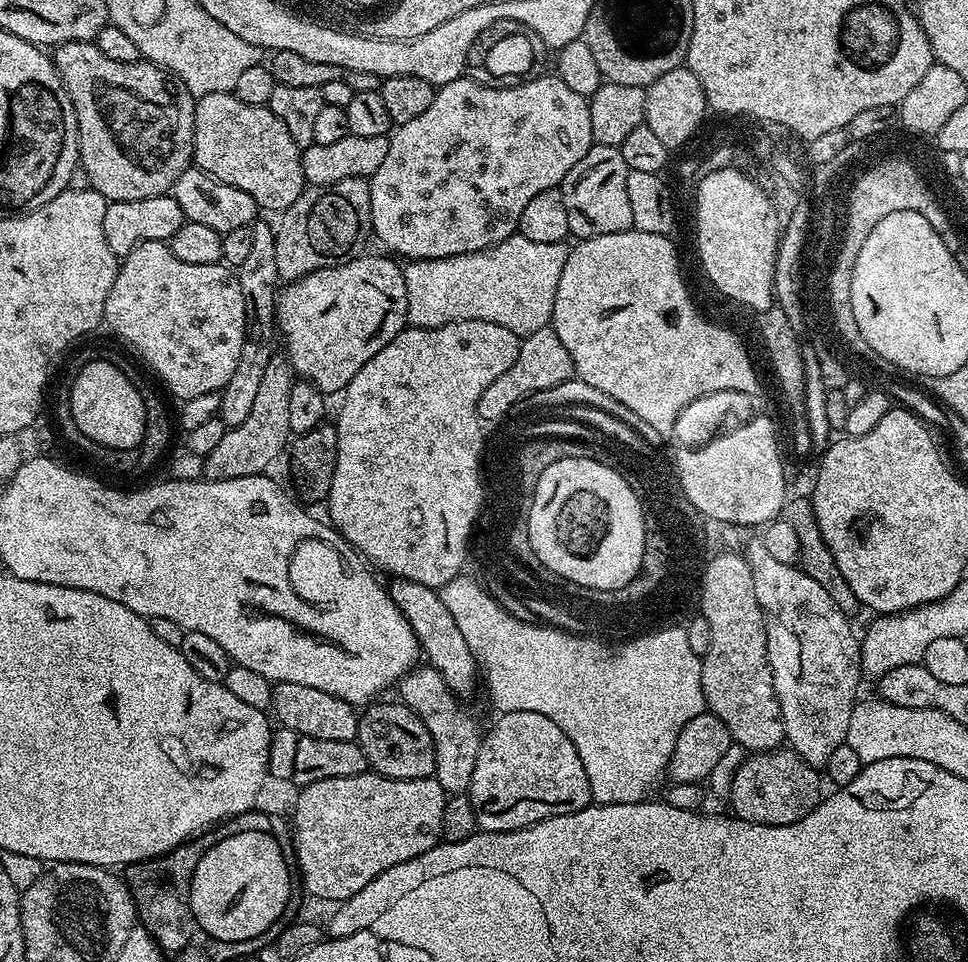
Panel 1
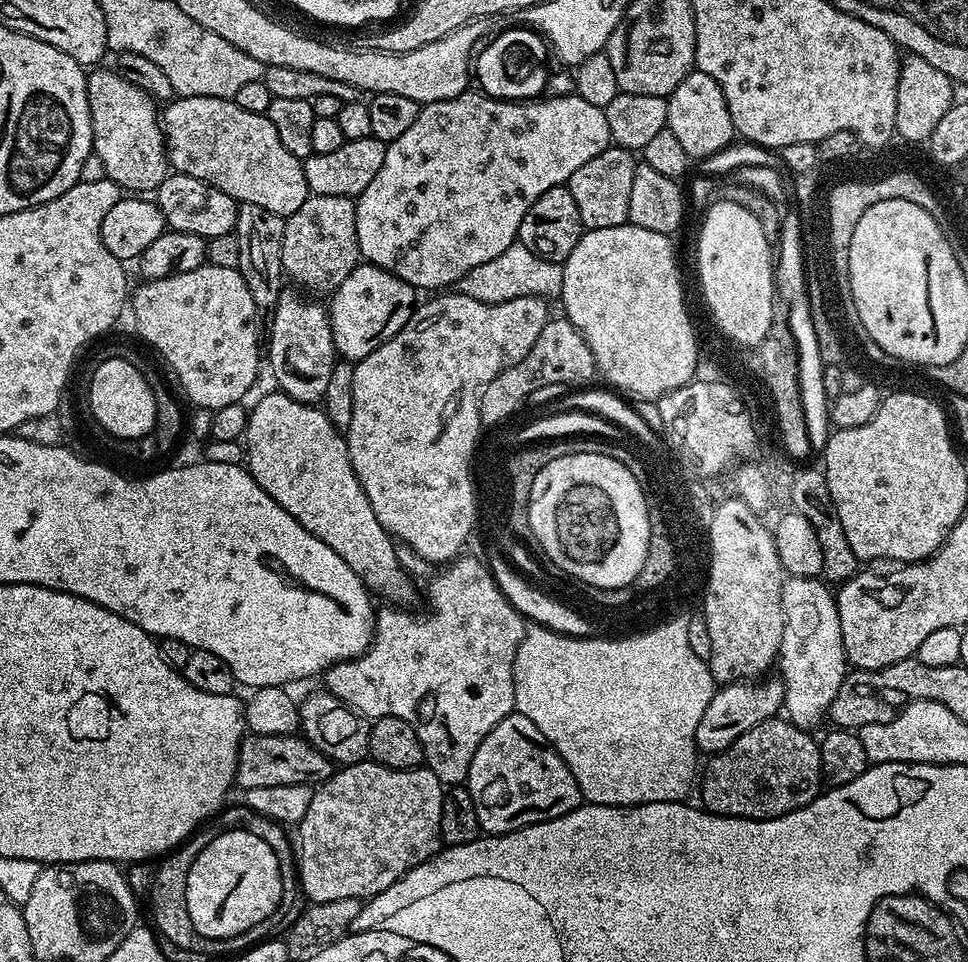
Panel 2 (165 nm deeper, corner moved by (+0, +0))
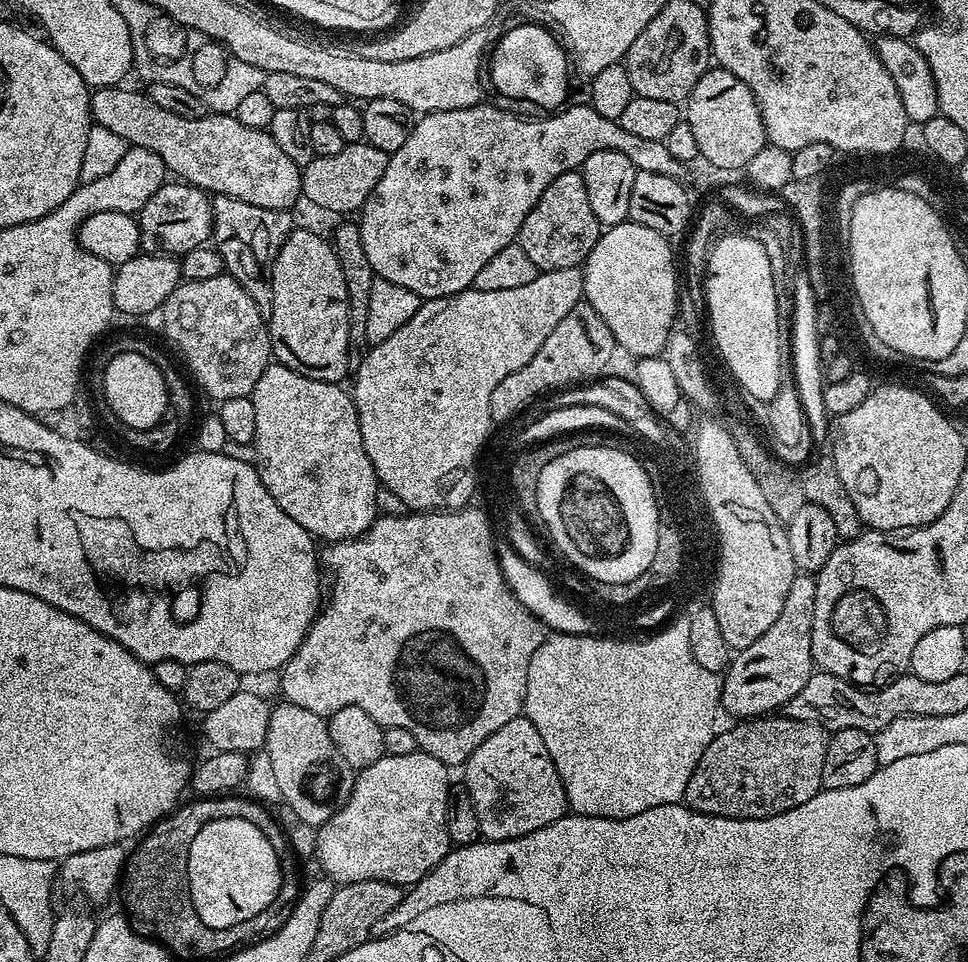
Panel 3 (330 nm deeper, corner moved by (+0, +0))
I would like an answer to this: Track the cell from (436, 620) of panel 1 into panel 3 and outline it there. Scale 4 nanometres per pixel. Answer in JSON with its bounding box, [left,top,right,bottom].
[251,362,378,541]

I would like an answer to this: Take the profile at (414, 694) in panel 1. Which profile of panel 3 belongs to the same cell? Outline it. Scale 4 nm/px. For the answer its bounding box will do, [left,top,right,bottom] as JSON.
[279,511,546,766]

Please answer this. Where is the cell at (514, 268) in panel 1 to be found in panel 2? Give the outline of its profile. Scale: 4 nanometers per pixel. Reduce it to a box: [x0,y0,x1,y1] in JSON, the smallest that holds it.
[458,242,564,304]

